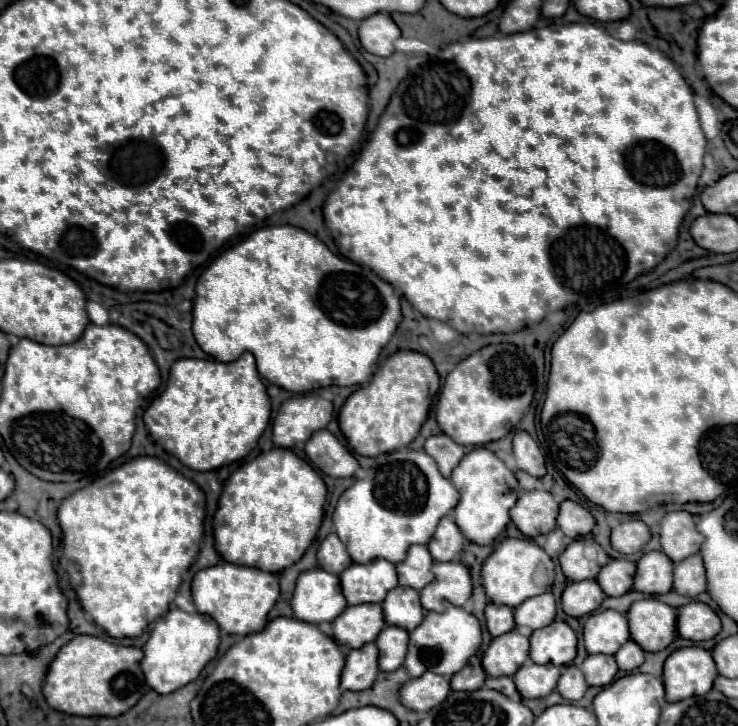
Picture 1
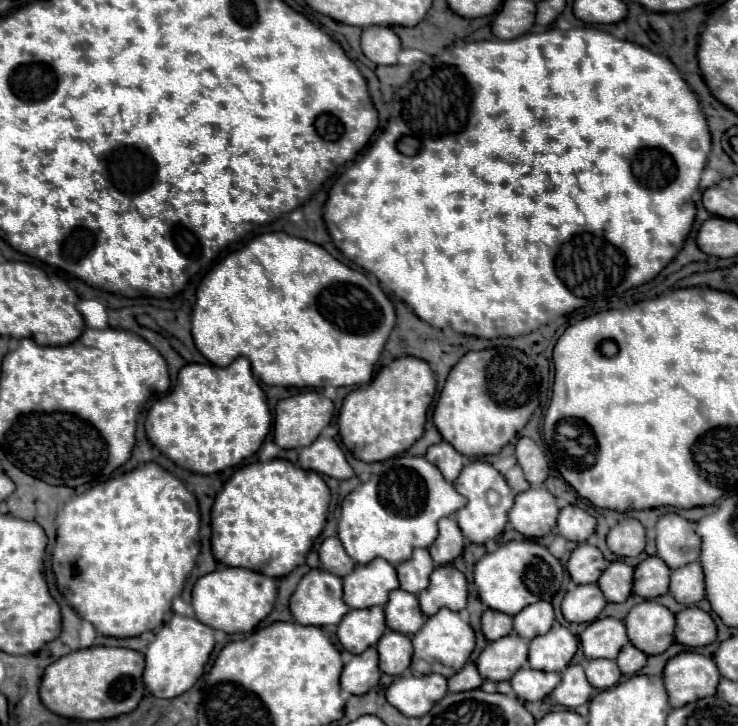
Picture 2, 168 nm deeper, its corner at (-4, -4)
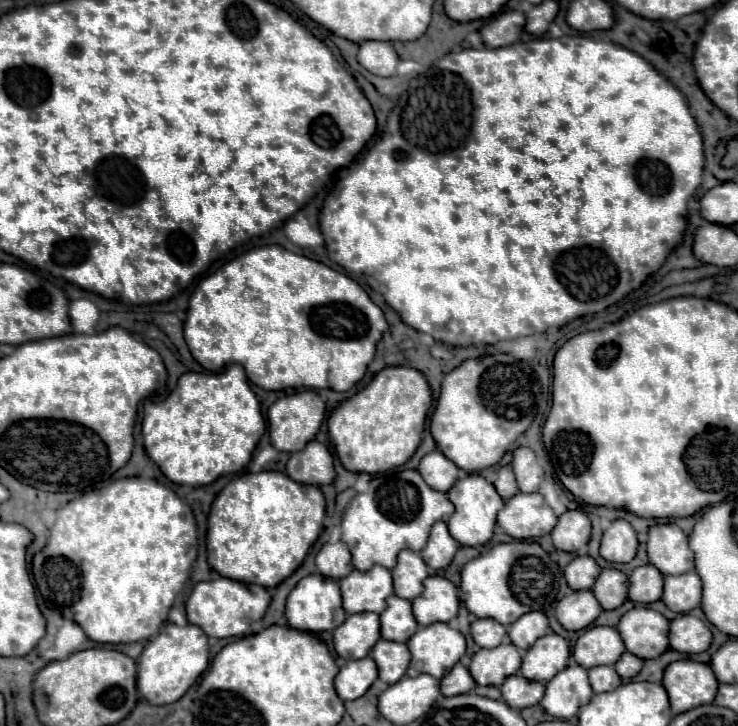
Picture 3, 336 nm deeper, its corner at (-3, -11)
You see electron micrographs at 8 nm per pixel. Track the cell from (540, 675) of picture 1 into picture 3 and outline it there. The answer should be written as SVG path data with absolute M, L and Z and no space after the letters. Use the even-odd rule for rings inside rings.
M516 673L516 675L510 675L510 679L506 679L500 685L500 693L502 693L502 699L512 709L524 709L540 703L544 695L544 683L528 681L520 673Z

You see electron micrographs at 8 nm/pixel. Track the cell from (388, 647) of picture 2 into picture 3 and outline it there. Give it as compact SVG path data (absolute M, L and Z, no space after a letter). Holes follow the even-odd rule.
M380 639L372 651L370 657L378 665L378 677L386 683L396 683L406 675L408 663L410 663L410 651L404 643L394 643Z

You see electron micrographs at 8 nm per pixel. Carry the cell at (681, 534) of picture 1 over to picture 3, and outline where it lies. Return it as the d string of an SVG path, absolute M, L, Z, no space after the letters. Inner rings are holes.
M654 525L648 531L648 561L662 575L682 575L694 569L694 553L688 547L688 539L676 525Z

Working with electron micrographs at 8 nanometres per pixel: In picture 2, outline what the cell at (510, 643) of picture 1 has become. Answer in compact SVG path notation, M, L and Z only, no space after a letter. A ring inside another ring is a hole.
M515 634L489 642L487 648L477 658L479 674L493 682L509 680L525 664L527 664L527 642Z

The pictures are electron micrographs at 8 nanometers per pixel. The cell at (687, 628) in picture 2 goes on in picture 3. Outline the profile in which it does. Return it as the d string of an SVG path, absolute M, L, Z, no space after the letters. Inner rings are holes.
M678 615L674 621L670 621L670 647L680 653L702 653L710 647L712 633L694 615Z

